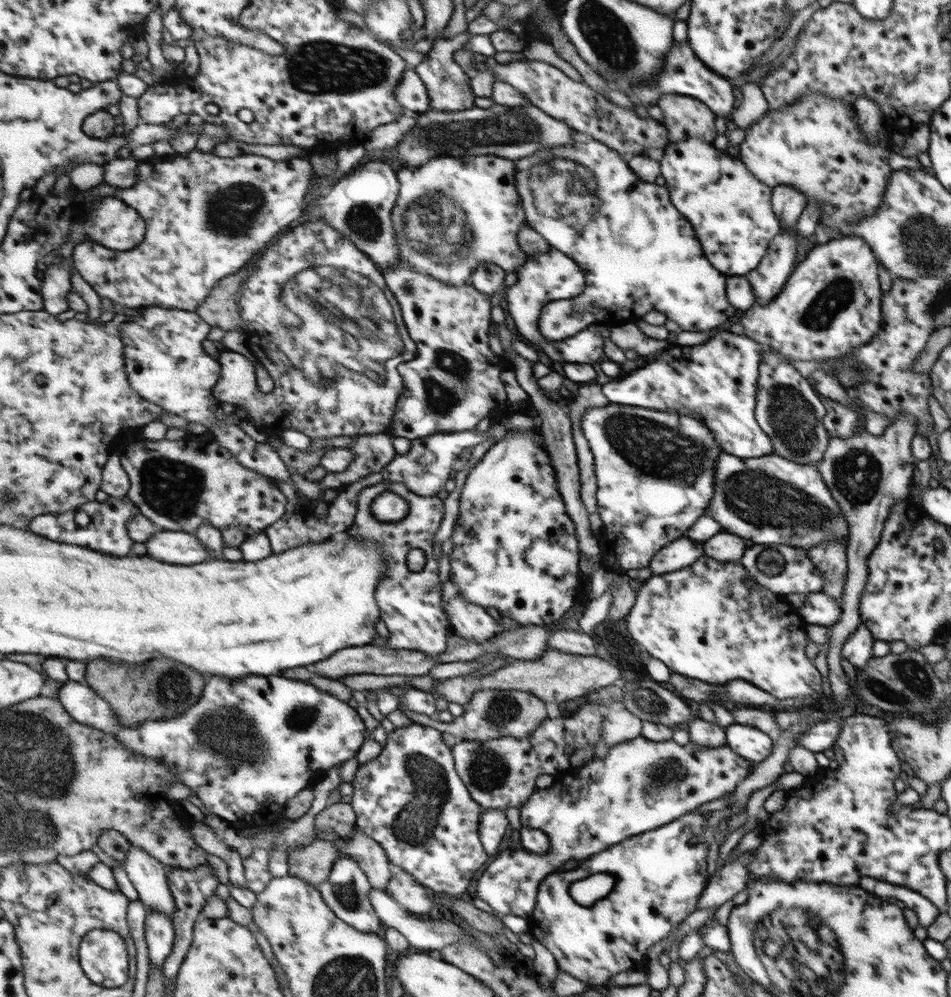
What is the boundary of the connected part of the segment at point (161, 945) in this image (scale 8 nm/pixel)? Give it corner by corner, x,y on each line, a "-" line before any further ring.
149,911
146,920
146,939
149,945
151,967
164,970
165,962
173,954
176,939
175,918
165,913

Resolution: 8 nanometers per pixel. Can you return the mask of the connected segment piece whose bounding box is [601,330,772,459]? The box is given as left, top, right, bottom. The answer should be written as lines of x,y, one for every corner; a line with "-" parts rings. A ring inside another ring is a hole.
729,331
716,332
697,346
673,346
647,366
629,376
601,386
603,396
613,404
651,408
659,412
679,412
702,421
714,432
722,452
744,459
772,454
770,437
754,419
757,405
759,364
767,348

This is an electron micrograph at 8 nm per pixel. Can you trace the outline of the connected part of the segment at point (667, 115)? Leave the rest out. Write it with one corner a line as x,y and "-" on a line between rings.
678,94
659,96
655,104
661,109
662,125
667,130
667,141
679,142
689,138
711,143
717,136
714,115
700,100

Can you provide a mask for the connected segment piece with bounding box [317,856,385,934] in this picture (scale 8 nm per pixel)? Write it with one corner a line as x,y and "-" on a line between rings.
341,856
332,868
330,879
317,888
322,892
323,899
327,901
341,920
358,928
361,932
382,933
385,924
377,914
369,893
374,890
373,884
369,882
366,872
359,864
350,857

